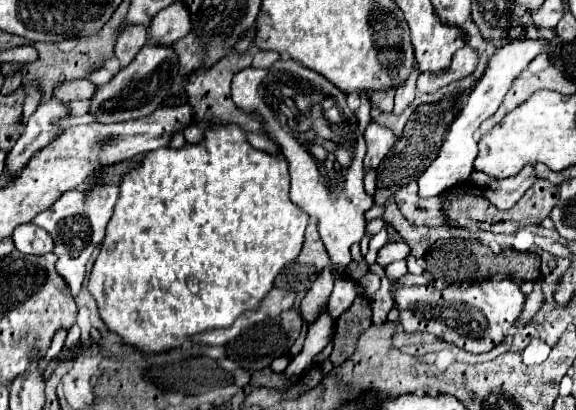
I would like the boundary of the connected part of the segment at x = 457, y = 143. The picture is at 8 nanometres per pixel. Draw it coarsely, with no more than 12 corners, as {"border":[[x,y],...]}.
{"border":[[552,42],[504,44],[418,178],[422,198],[464,184],[478,126]]}

